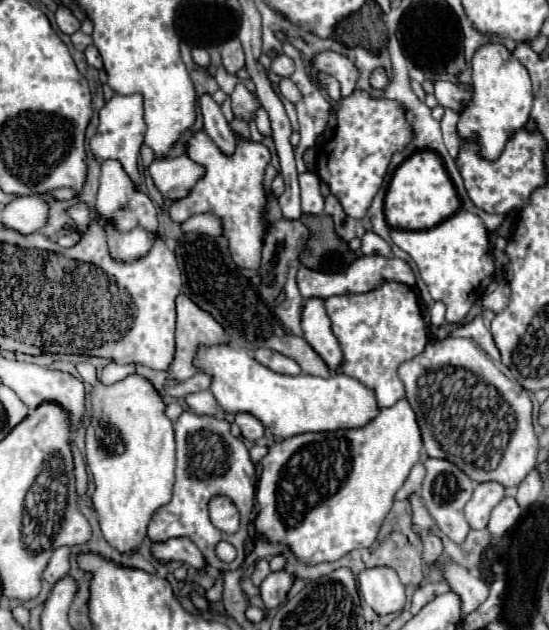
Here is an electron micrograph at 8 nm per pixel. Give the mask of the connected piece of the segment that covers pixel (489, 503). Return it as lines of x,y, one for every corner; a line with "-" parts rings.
482,482
474,488
470,502
466,504
466,520
474,530
482,530
488,524
492,508
504,498
504,486
498,482

